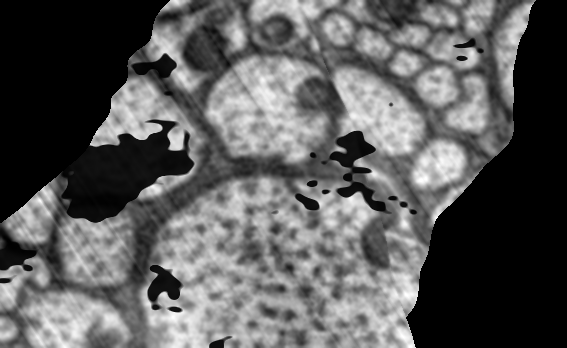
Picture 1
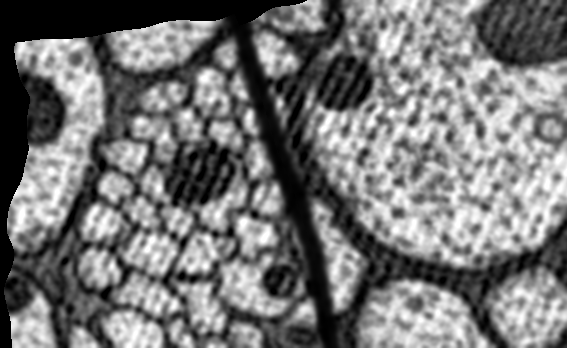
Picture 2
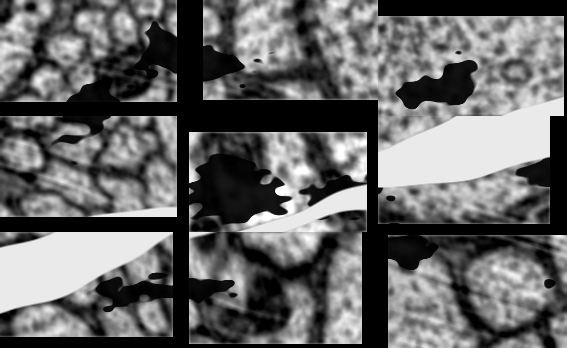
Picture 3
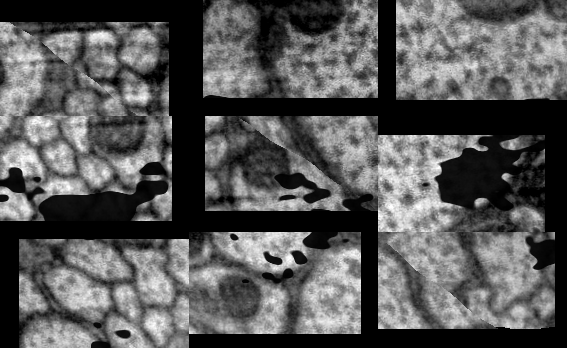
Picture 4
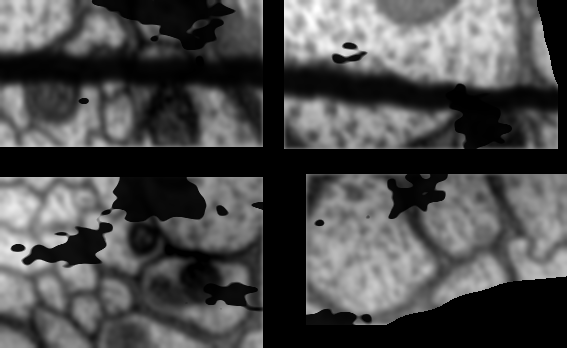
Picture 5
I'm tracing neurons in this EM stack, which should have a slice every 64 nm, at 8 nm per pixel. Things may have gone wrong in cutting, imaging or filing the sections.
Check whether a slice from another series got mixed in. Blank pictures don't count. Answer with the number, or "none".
none

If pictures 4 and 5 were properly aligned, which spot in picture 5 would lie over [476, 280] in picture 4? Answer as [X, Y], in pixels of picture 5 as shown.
[512, 230]

